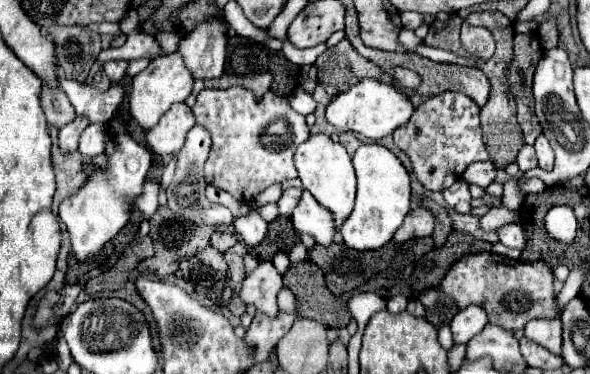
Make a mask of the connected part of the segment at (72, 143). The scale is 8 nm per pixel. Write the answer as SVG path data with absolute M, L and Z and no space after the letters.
M75 116L69 124L65 124L65 128L61 128L61 132L59 132L61 150L65 150L65 152L77 150L79 134L85 130L87 124L89 124L89 118L83 118L83 116Z

